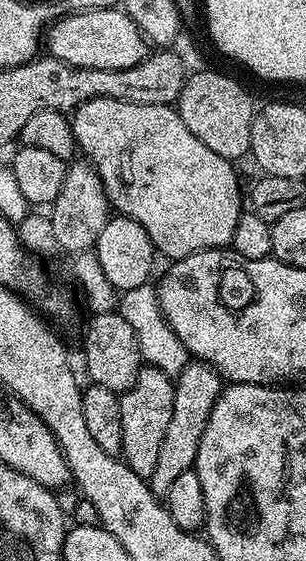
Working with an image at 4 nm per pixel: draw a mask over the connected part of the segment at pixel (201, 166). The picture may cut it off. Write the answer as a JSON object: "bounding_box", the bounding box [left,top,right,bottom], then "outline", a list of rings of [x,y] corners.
{"bounding_box":[72,98,244,260],"outline":[[[97,98],[80,103],[73,111],[72,125],[77,149],[100,176],[111,207],[121,217],[136,220],[148,232],[155,251],[177,260],[200,250],[226,248],[233,243],[236,224],[244,212],[244,190],[238,187],[235,163],[216,156],[212,148],[200,144],[180,120],[173,105],[132,104],[111,98]]]}

